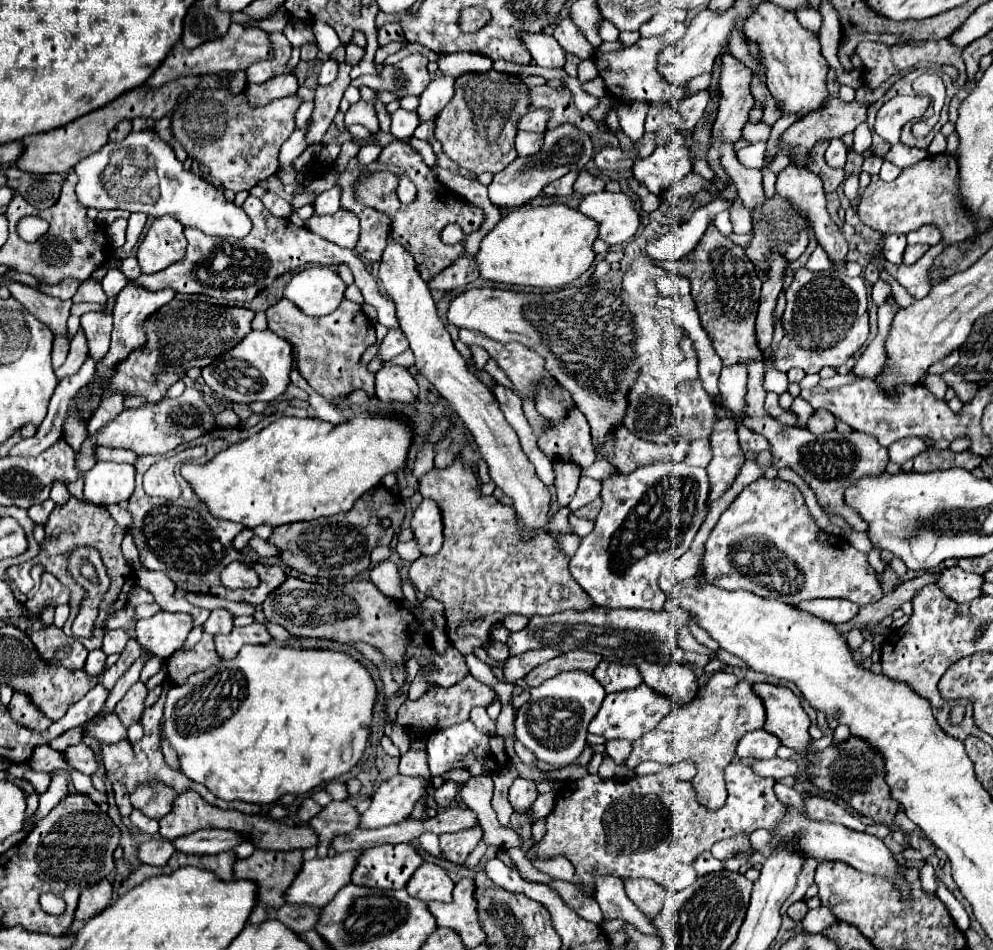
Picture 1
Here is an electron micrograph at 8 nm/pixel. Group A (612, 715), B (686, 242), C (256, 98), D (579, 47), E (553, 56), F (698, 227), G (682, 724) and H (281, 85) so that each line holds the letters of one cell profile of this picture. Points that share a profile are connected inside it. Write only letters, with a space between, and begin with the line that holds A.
A
B F
C H
D
E
G

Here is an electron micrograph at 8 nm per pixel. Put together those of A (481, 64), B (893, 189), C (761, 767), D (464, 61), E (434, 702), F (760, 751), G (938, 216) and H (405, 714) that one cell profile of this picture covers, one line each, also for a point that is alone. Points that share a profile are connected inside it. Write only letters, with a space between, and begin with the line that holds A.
A D
B G
C
E H
F

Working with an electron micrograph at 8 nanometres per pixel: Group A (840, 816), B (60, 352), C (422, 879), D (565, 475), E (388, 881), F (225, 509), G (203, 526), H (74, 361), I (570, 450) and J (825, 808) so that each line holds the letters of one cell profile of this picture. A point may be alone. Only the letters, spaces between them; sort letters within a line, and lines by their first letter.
A J
B
C
D
E
F
G
H
I

